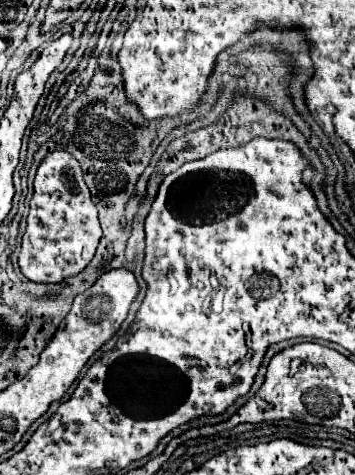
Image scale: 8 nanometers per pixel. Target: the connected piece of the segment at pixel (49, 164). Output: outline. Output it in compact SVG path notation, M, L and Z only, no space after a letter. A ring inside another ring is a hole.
M64 150L48 154L38 166L34 178L28 226L22 236L22 274L32 282L44 284L58 284L70 276L76 276L94 258L100 238L102 228L98 222L98 210L90 200L90 190L82 178L78 160Z

